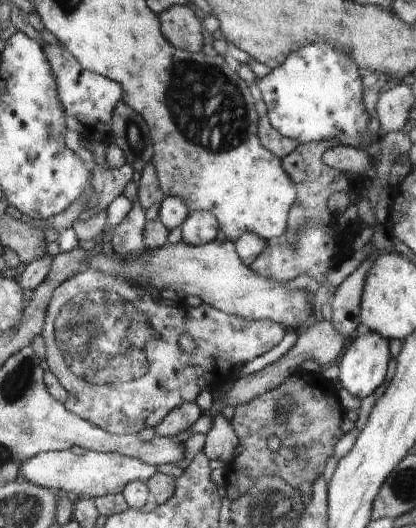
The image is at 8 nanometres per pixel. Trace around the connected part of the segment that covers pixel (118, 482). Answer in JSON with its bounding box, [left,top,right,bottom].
[19,449,156,499]

